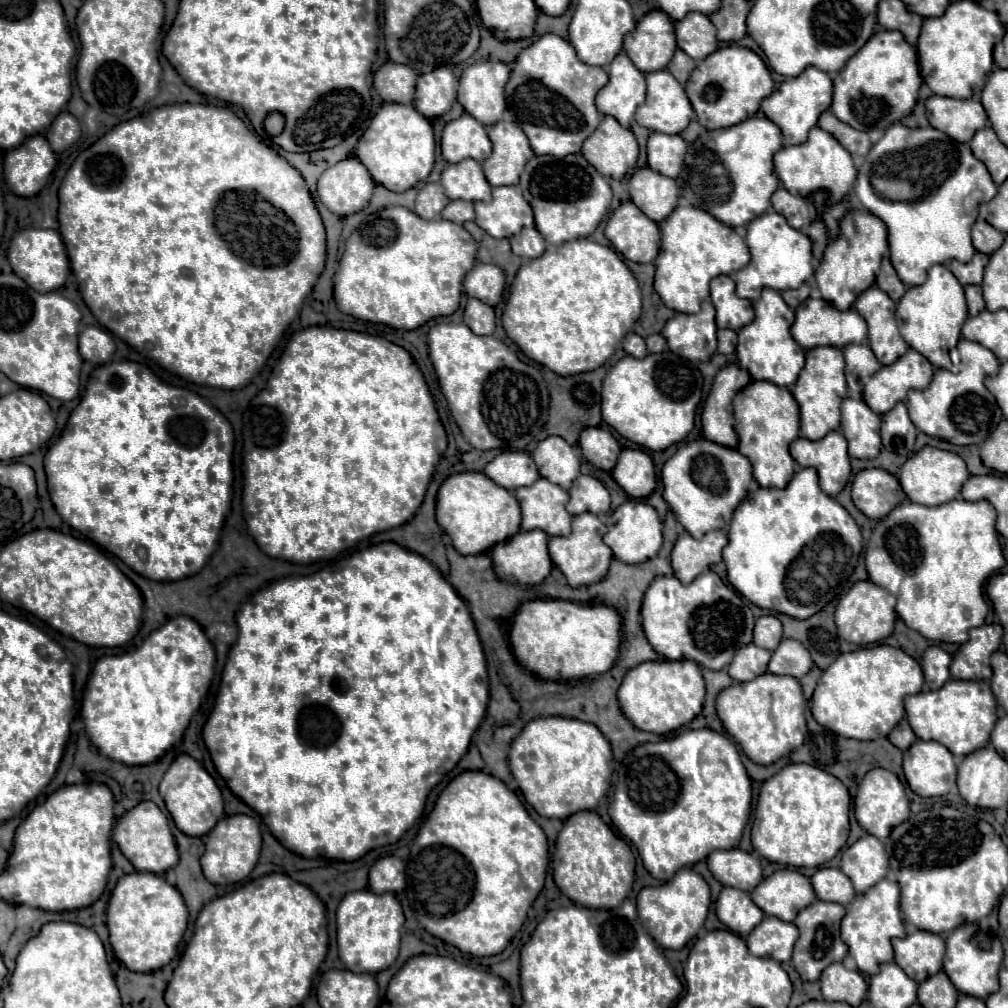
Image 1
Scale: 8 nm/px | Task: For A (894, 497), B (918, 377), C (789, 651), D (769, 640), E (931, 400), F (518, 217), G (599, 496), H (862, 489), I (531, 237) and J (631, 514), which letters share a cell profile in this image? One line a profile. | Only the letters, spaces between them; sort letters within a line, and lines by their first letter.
A H
B
C
D
E
F
G
I
J

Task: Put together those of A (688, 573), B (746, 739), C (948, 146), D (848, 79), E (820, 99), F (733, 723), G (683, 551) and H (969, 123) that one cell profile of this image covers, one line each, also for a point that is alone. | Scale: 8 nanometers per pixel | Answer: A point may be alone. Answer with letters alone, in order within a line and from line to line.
A G
B F
C
D
E
H

